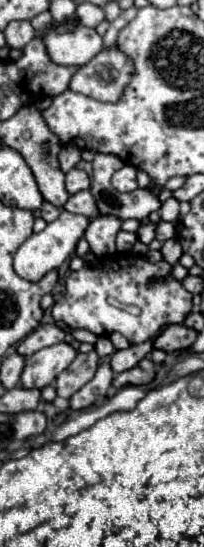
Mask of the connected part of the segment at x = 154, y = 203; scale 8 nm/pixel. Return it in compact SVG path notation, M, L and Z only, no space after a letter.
M95 154L93 160L93 182L91 182L91 194L97 202L99 214L115 216L119 220L143 220L151 212L161 208L159 196L149 188L138 188L135 192L121 194L113 188L111 176L123 166L123 160L119 160L113 154Z

